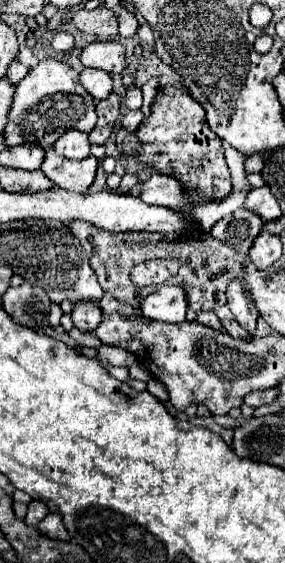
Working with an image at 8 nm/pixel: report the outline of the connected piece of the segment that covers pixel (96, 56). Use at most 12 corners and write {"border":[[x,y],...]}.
{"border":[[93,42],[83,66],[119,74],[127,66],[121,42]]}

